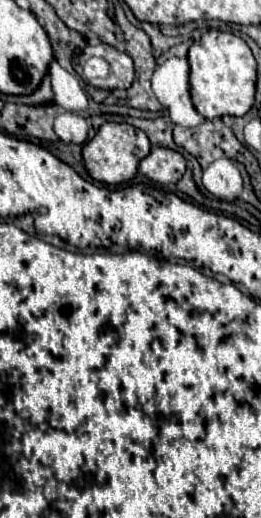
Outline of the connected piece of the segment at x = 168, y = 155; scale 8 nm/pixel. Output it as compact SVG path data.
M153 146L151 152L139 162L139 172L159 184L175 184L185 172L185 158L177 150Z

